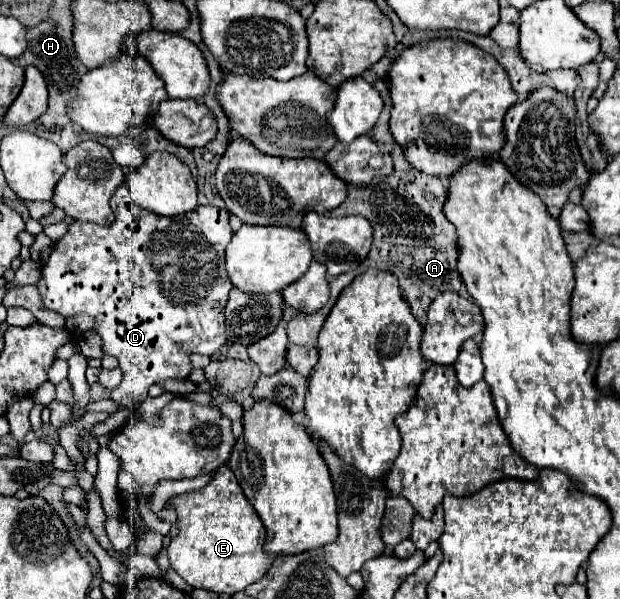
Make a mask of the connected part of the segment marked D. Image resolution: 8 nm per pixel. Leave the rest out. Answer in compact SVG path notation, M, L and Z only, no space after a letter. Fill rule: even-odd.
M126 184L116 188L110 204L114 206L116 220L110 226L74 222L66 236L56 242L54 252L42 266L42 278L36 284L42 300L42 308L74 318L78 314L92 316L96 326L94 332L102 338L104 354L112 354L120 360L124 380L112 390L112 402L118 410L128 408L126 398L134 404L148 396L148 388L166 378L186 378L192 370L190 354L212 356L224 342L224 308L228 292L234 288L224 268L224 250L232 238L230 212L216 206L198 206L186 216L156 216L140 208Z

